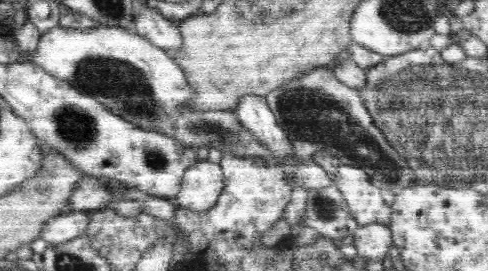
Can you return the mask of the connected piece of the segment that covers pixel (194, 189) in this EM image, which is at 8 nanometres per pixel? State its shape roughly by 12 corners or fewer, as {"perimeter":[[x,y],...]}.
{"perimeter":[[199,161],[184,172],[178,207],[208,211],[223,187],[222,166]]}

